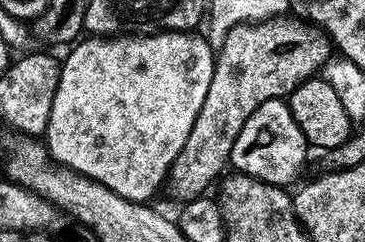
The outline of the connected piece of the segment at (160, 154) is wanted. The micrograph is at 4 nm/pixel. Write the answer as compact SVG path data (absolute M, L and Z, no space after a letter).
M159 31L157 35L128 35L117 37L86 37L75 42L66 52L66 60L61 60L60 81L56 89L56 97L52 97L52 113L48 117L48 125L44 132L46 150L55 163L71 167L84 177L92 177L100 185L112 189L112 193L120 193L133 203L146 203L159 190L163 190L166 176L170 174L172 161L184 149L184 141L188 141L188 133L192 133L192 125L196 125L196 117L200 113L200 105L204 105L204 97L208 97L208 85L212 85L214 72L215 48L209 38L201 39L198 33L189 31Z

